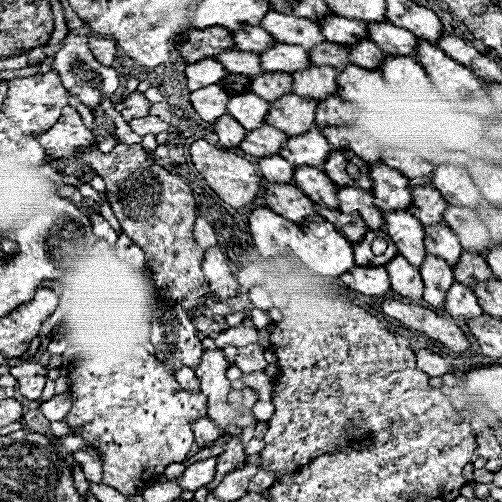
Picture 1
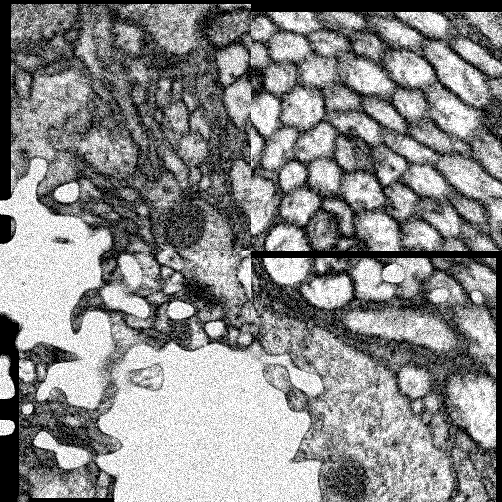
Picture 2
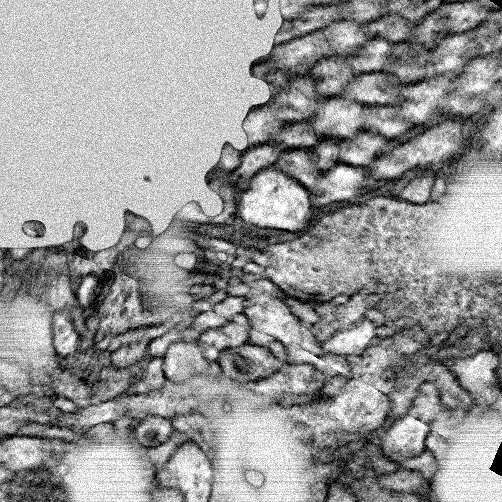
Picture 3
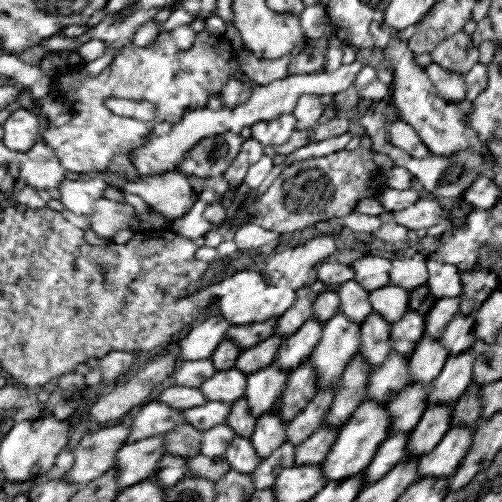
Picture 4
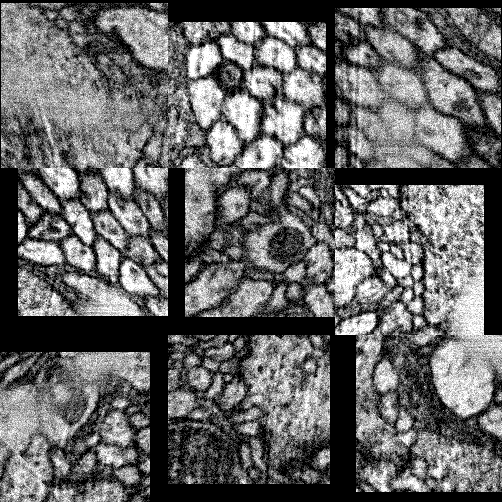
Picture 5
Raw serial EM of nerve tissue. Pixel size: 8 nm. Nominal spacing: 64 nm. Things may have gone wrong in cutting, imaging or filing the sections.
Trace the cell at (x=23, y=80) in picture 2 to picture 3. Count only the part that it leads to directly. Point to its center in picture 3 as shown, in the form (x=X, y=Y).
(x=14, y=374)

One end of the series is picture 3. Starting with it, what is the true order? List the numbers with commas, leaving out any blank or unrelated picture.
3, 4, 5, 1, 2

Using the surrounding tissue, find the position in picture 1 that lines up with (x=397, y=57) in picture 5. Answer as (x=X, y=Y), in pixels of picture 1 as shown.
(x=406, y=57)

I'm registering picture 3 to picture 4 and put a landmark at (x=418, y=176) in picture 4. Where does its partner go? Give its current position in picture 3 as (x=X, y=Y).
(x=70, y=290)

